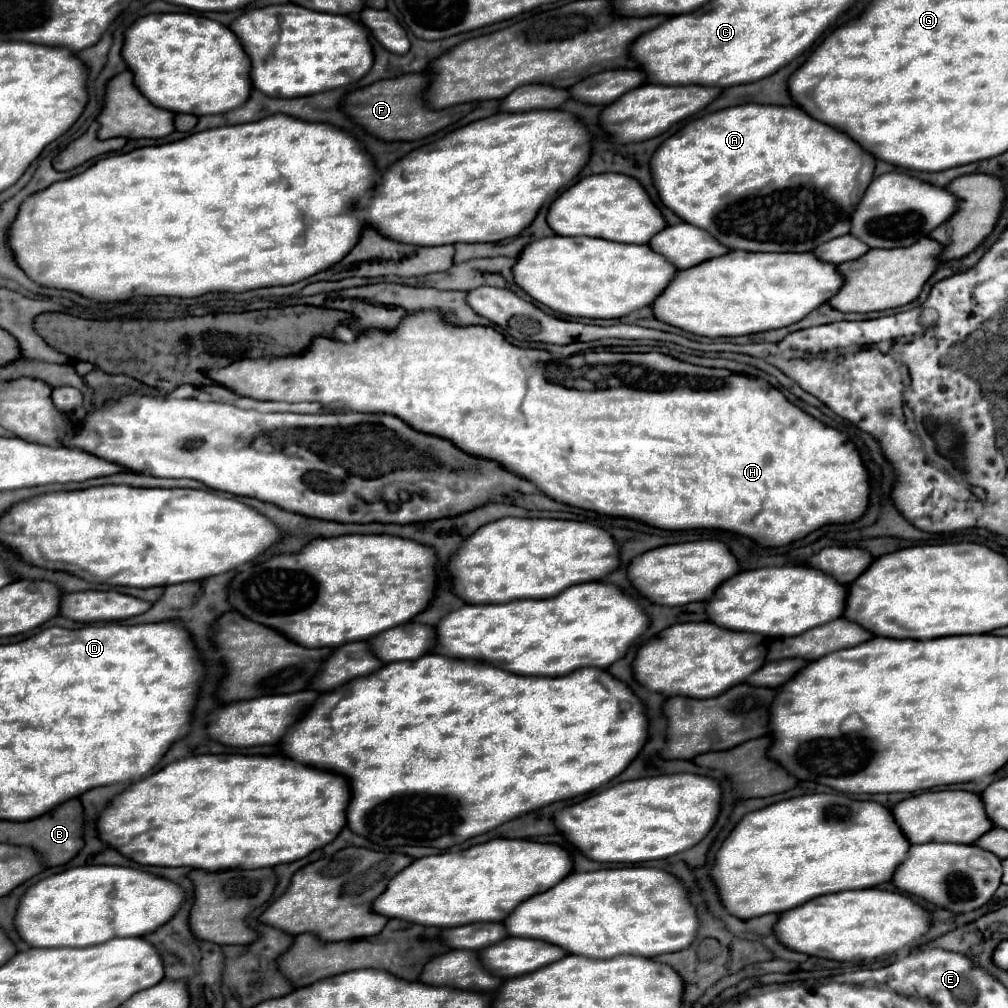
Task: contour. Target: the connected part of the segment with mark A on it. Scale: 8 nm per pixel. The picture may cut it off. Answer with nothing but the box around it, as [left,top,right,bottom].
[650,103,874,253]

